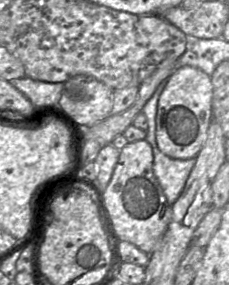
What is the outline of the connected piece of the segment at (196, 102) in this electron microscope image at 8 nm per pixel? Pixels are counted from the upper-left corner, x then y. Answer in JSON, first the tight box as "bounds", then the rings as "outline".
{"bounds":[156,67,213,159],"outline":[[[178,67],[168,78],[157,105],[156,142],[160,151],[173,159],[196,158],[207,139],[212,120],[213,86],[202,70]]]}

